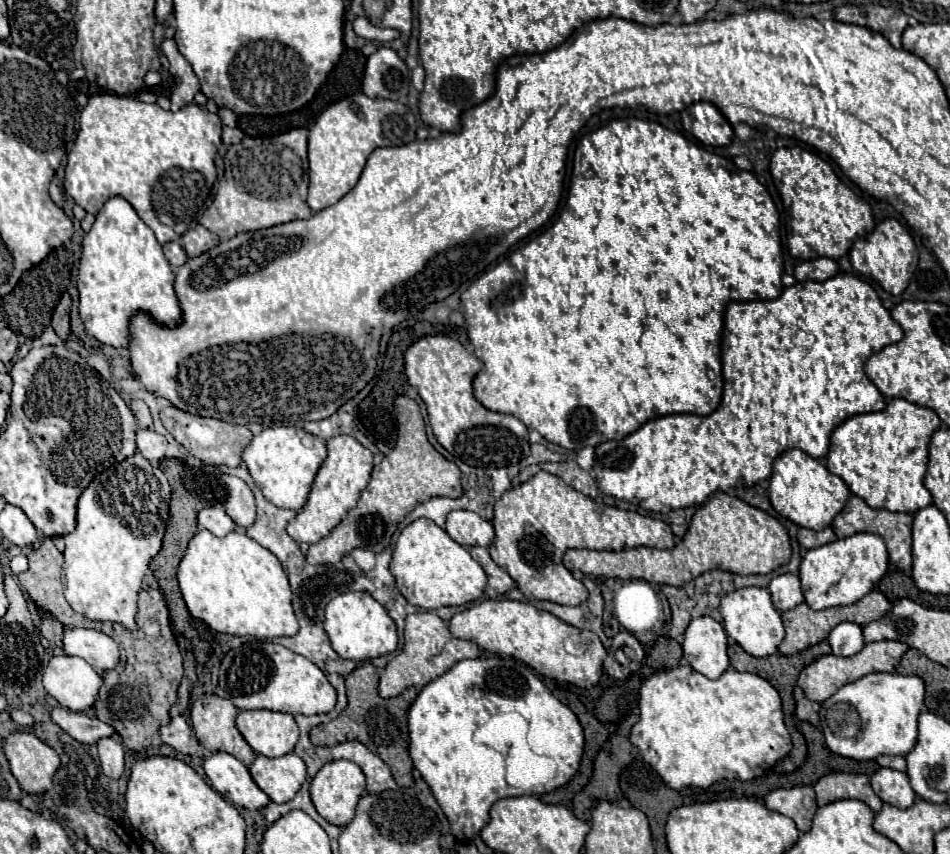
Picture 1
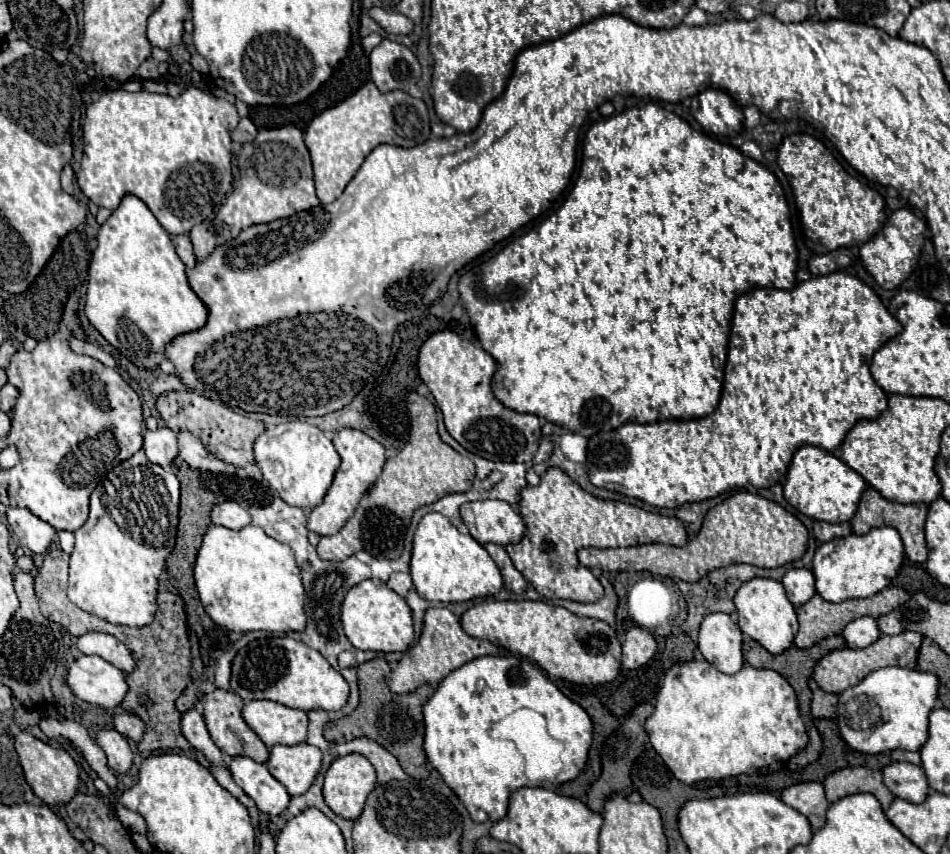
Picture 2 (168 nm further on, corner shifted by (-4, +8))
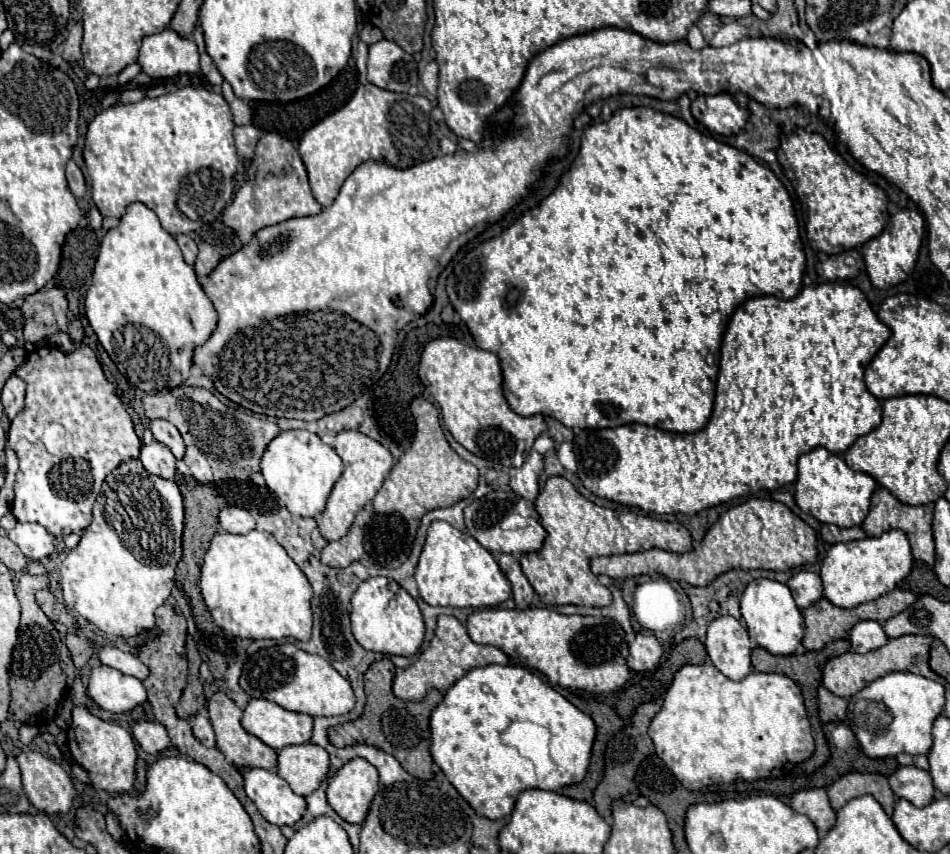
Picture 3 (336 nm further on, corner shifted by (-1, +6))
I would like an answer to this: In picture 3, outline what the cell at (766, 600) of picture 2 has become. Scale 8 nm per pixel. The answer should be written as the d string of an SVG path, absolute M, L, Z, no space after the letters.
M771 579L751 581L741 595L741 615L745 619L749 637L773 655L793 655L805 635L805 621L787 585Z

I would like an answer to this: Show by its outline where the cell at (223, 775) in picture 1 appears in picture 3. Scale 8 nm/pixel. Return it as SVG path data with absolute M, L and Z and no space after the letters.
M247 769L245 771L247 797L257 805L261 815L273 825L295 825L307 809L305 797L295 795L277 771Z

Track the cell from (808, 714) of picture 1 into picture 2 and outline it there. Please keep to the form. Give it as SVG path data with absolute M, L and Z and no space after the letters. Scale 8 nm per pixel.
M810 681L808 687L810 687L810 691L812 691L812 703L810 703L812 717L834 719L834 717L836 717L836 701L838 701L838 697L836 697L834 693L822 691L814 681Z

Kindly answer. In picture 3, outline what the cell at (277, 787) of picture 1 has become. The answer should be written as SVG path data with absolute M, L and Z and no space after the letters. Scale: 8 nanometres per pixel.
M289 745L279 751L277 773L289 783L297 795L311 795L329 773L329 753L315 745Z

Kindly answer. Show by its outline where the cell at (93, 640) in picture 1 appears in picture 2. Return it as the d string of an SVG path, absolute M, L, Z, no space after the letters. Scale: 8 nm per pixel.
M90 631L78 637L78 649L86 655L98 655L118 667L120 671L132 671L134 669L134 659L130 651L126 649L124 643L120 643L114 635L110 633L100 633L100 631Z

